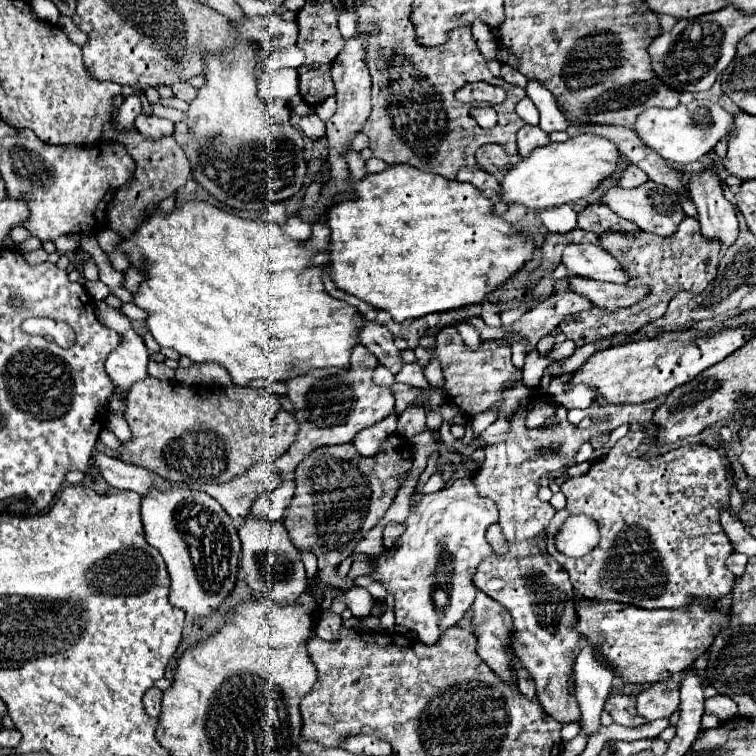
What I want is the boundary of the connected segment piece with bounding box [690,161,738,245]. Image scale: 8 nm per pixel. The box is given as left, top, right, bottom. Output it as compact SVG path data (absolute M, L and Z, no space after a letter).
M708 161L710 171L692 177L690 195L696 203L704 239L716 239L722 245L732 245L738 237L738 219L734 207L722 195L720 179Z

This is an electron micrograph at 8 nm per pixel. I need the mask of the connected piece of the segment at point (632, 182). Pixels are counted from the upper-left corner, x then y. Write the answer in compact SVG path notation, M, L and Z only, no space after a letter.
M628 165L628 169L622 173L622 179L620 179L620 187L624 189L632 189L632 187L640 187L642 183L648 181L648 175L638 169L636 165Z

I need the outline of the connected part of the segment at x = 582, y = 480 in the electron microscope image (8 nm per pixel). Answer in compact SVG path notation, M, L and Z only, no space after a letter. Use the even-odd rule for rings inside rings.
M640 427L632 428L629 432L622 437L617 443L600 459L596 461L586 475L582 477L570 477L566 483L560 485L562 493L566 495L566 507L556 511L556 515L552 517L552 521L548 523L546 527L546 551L568 571L570 575L570 581L576 589L578 595L582 595L584 599L598 599L598 601L618 601L618 603L628 603L628 605L634 605L634 607L640 607L640 609L658 609L658 607L666 607L666 609L680 609L680 607L686 607L690 605L692 601L698 601L704 605L704 609L712 609L716 601L720 601L724 595L728 595L732 591L732 585L734 585L734 575L726 569L726 559L728 555L732 555L732 543L728 539L728 535L724 533L722 525L720 525L720 513L724 509L730 509L730 459L724 459L716 449L708 447L708 445L700 445L700 449L692 449L692 451L686 451L686 449L674 449L662 457L652 457L652 459L642 459L638 457L638 448L641 446L642 440L645 438L644 430ZM570 515L588 515L592 519L596 519L598 527L600 527L600 543L590 551L586 553L584 557L578 557L578 559L572 559L572 557L566 557L562 553L558 553L554 549L554 535L560 527L560 523L566 521L566 517Z

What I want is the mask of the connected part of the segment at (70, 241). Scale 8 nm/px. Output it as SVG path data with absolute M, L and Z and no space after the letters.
M65 235L57 238L54 241L56 251L60 254L65 254L70 251L75 251L80 246L80 235Z

